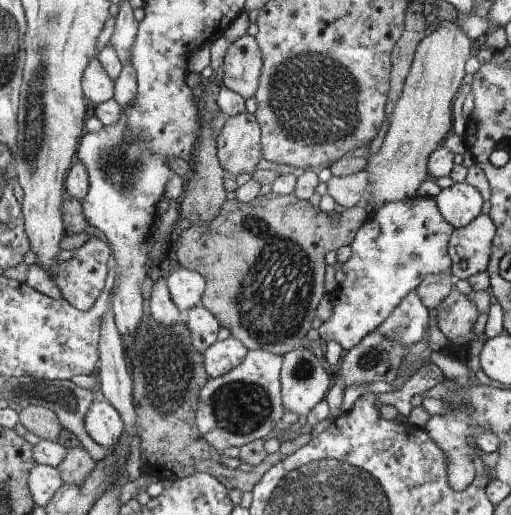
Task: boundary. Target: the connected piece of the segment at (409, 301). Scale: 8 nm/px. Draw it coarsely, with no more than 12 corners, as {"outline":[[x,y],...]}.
{"outline":[[414,290],[378,330],[408,349],[430,311]]}

